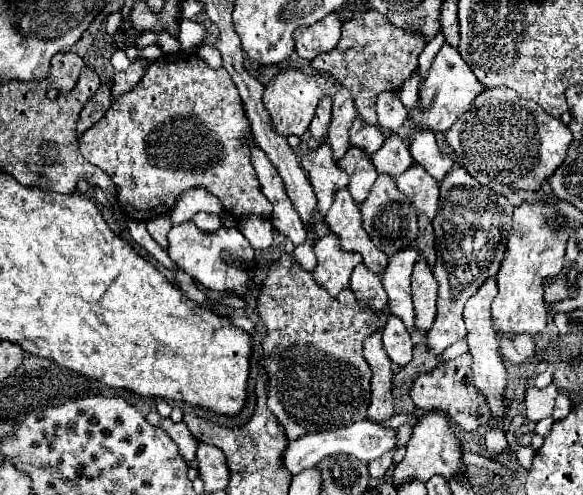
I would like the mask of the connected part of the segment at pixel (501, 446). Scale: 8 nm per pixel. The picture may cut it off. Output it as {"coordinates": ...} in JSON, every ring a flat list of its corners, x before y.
{"coordinates":[[498,424,494,430,488,430,484,438,486,438,486,448,488,448,492,454,502,454,502,452,508,448,508,442,506,442,504,430,500,430,500,424]]}

